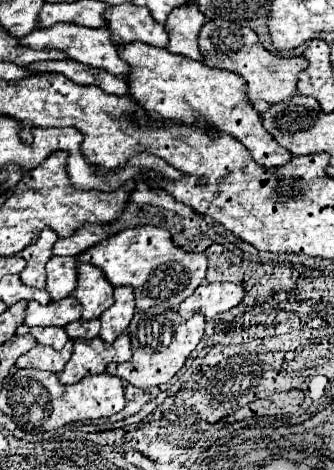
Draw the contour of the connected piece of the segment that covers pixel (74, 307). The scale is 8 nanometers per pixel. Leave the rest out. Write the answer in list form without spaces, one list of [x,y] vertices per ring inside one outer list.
[[[64,297],[60,301],[50,301],[48,305],[40,305],[36,301],[28,301],[24,323],[28,327],[66,327],[70,321],[80,319],[80,303],[74,297]]]

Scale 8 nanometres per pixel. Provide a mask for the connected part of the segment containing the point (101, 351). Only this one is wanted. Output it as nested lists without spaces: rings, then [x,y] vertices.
[[[120,335],[112,345],[96,339],[74,339],[74,353],[66,367],[60,371],[60,383],[72,385],[82,377],[104,373],[106,365],[112,361],[128,361],[132,357],[130,337]]]

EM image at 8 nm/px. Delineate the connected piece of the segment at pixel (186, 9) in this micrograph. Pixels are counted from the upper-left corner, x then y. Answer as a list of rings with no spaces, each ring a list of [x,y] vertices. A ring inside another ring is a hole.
[[[194,3],[174,9],[166,21],[166,31],[170,35],[168,51],[202,61],[202,53],[198,49],[198,35],[202,25],[204,25],[204,15],[198,11]]]

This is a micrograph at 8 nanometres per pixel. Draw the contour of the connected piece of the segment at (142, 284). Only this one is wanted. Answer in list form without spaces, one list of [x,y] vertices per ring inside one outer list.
[[[154,225],[128,227],[112,237],[92,245],[74,257],[76,263],[90,263],[98,267],[114,287],[130,285],[136,295],[136,309],[148,307],[174,307],[182,303],[204,281],[206,257],[204,253],[188,253],[172,243],[170,231]]]

